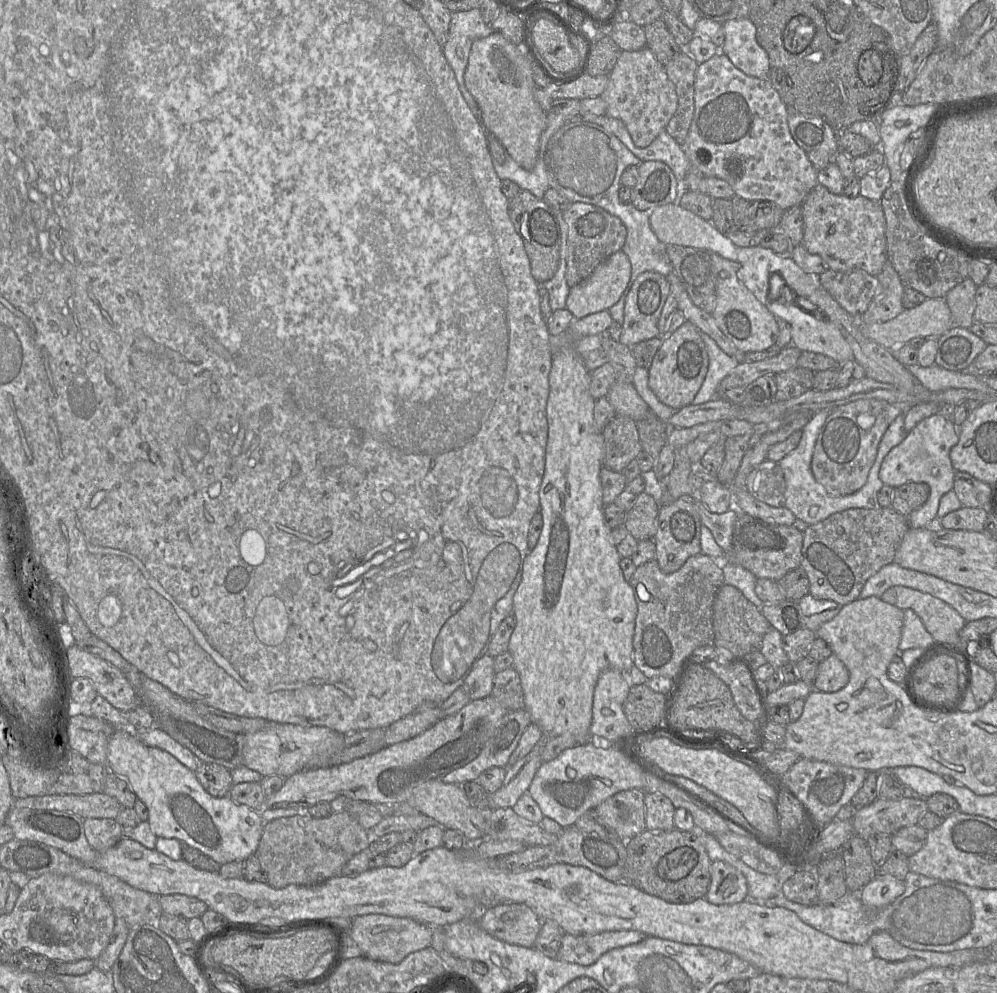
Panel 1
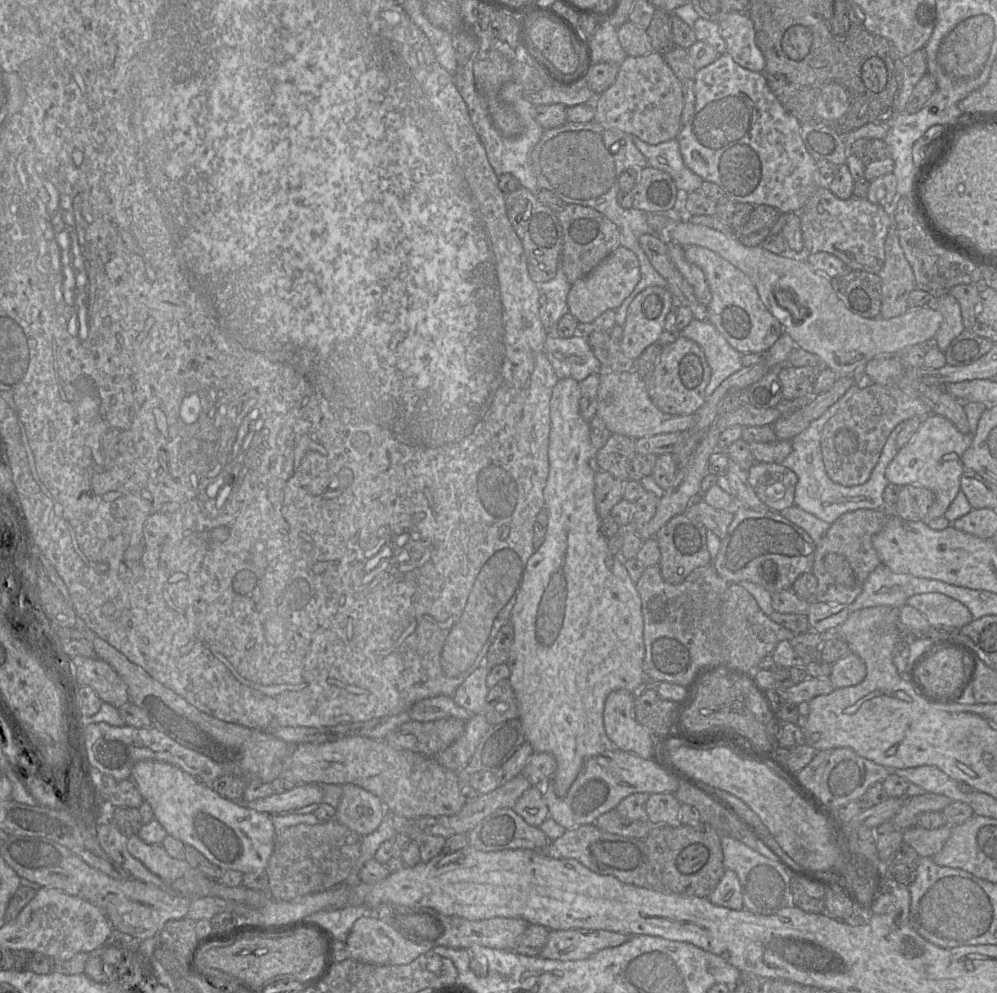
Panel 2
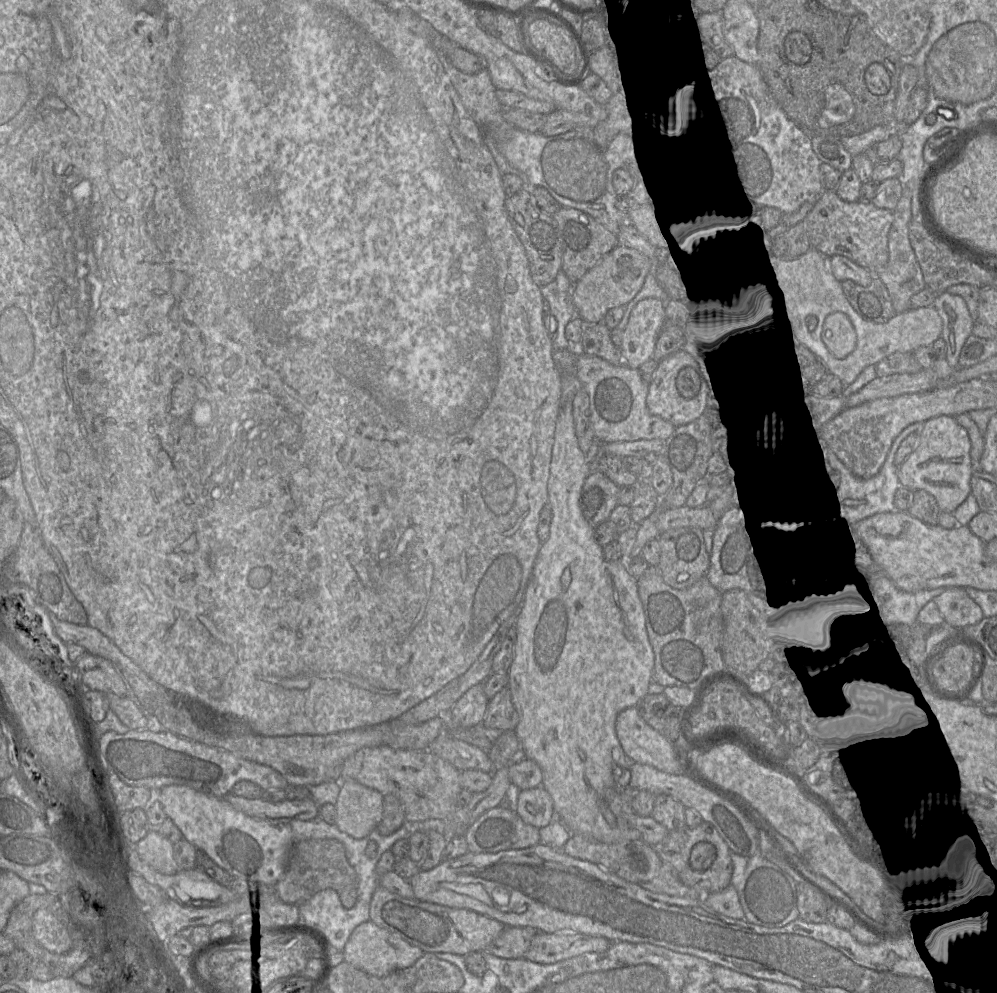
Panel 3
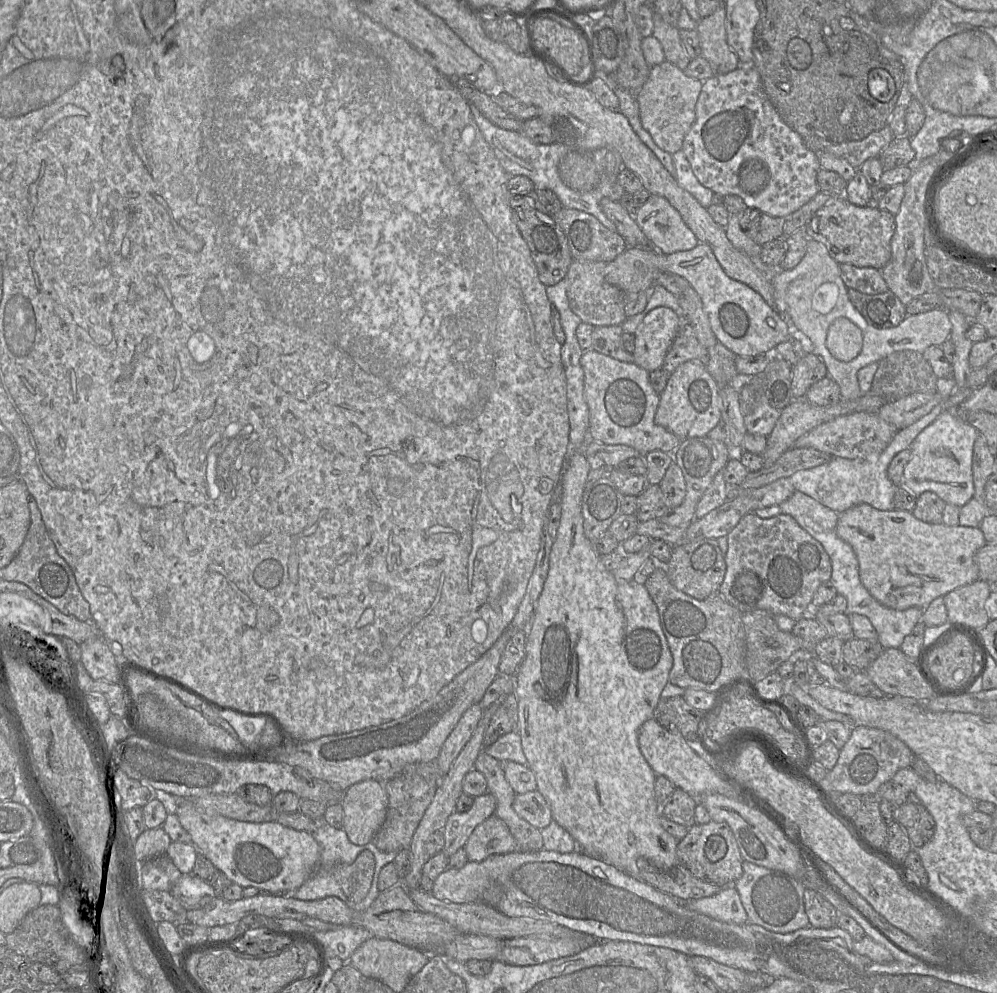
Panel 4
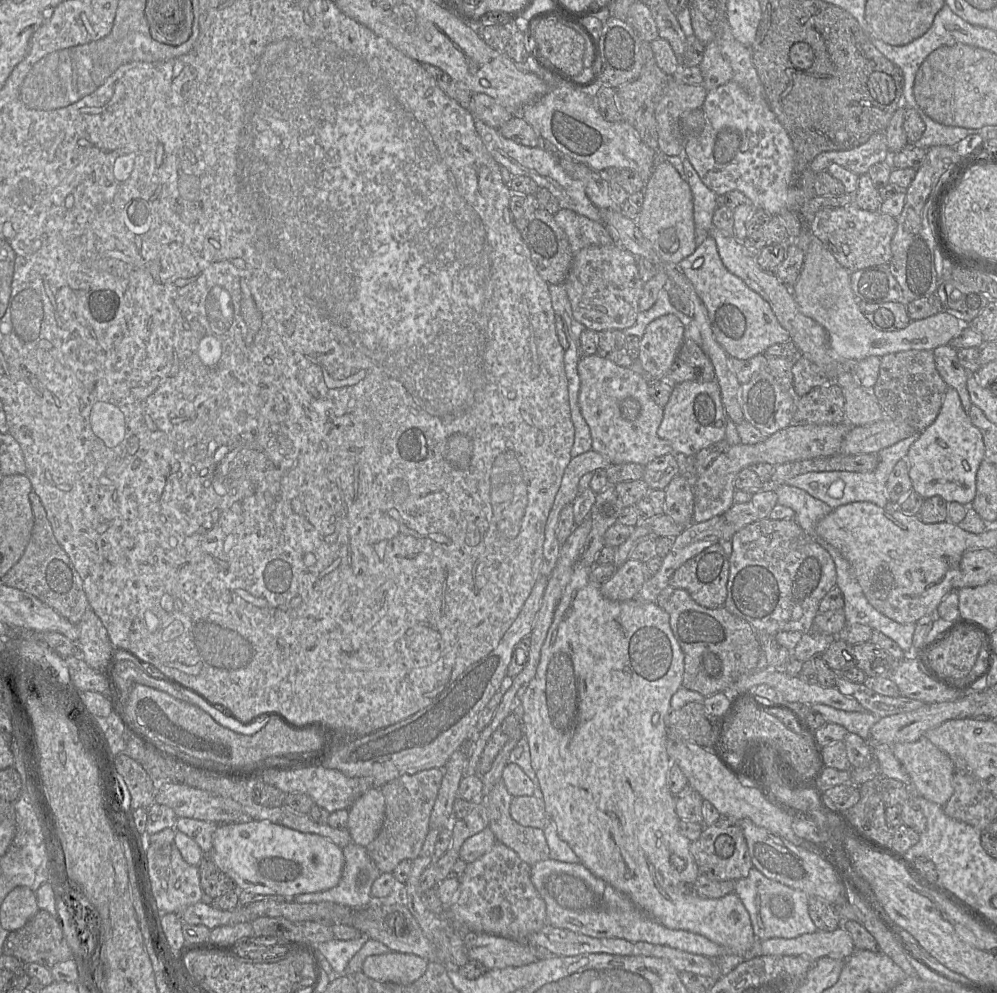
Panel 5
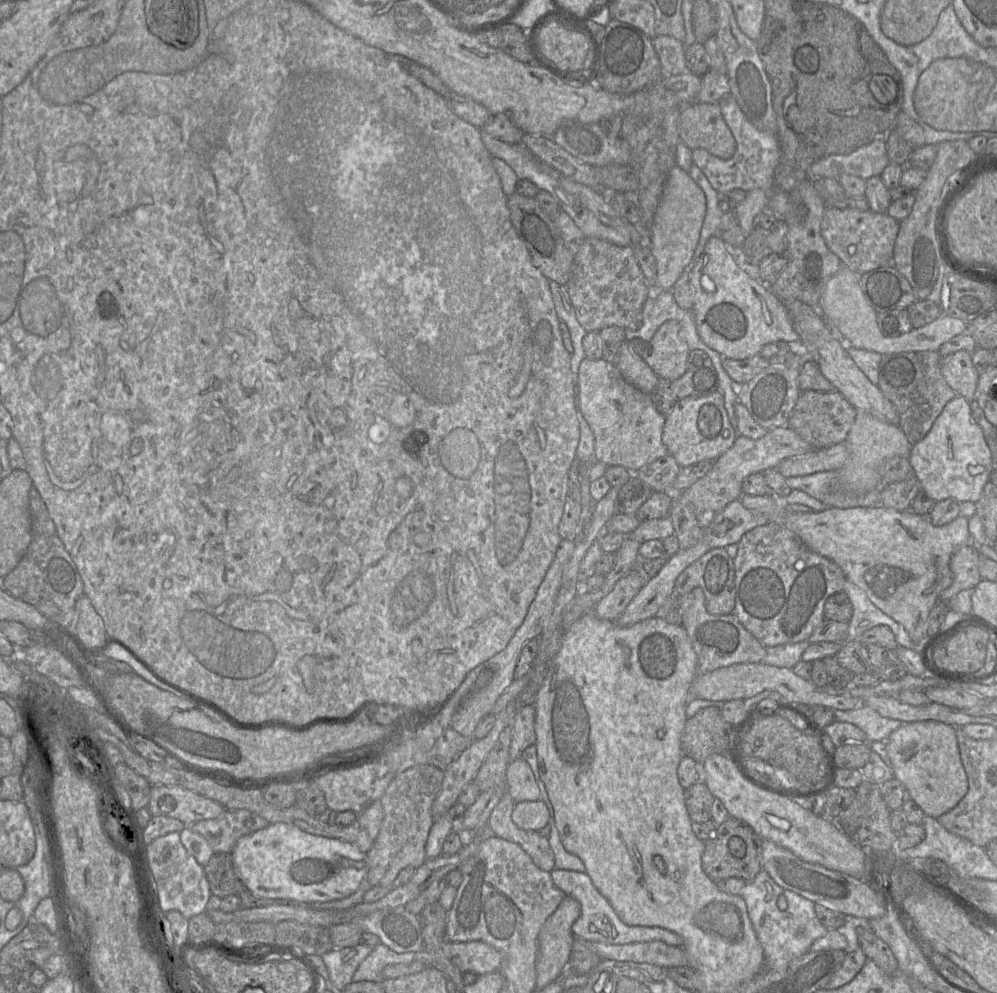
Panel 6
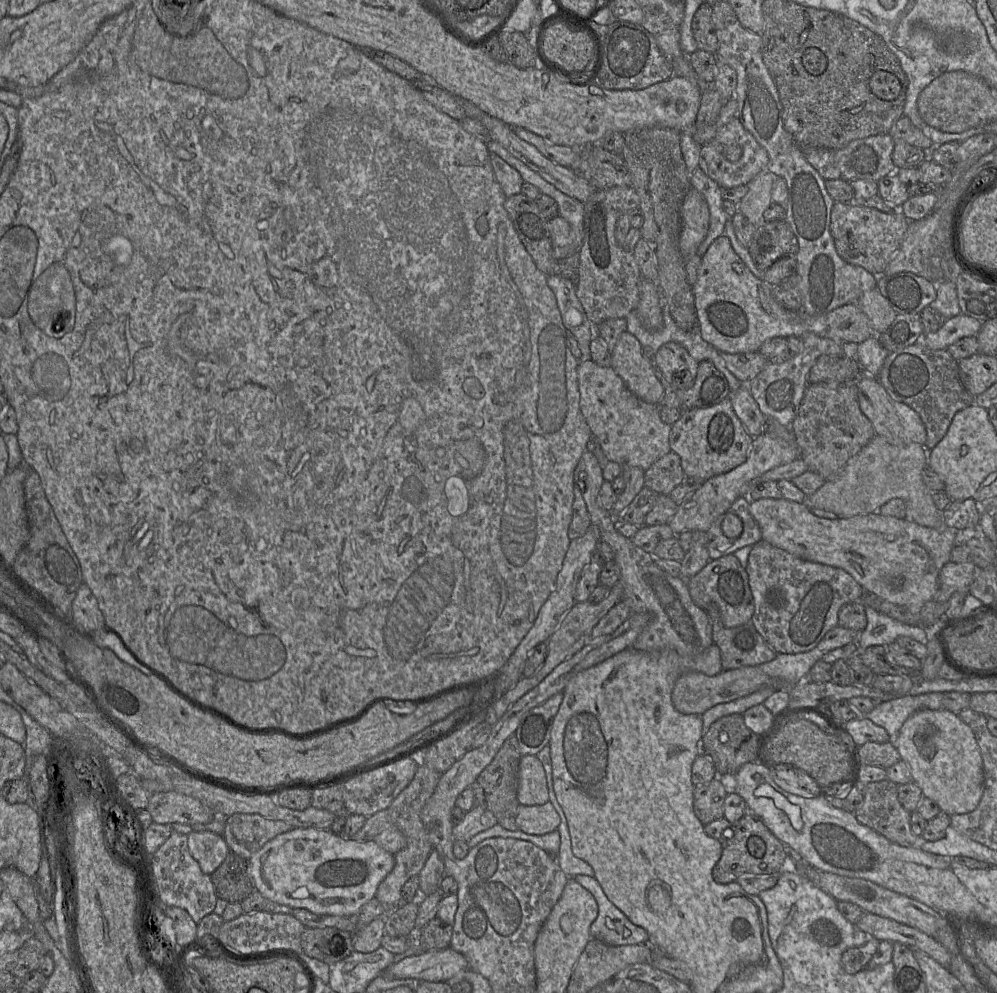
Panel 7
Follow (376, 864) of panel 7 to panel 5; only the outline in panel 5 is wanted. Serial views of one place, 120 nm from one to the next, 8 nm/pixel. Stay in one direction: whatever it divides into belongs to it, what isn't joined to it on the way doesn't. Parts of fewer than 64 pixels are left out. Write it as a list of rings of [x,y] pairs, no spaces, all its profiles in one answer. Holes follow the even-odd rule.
[[[247,820],[218,824],[213,834],[213,859],[236,883],[237,887],[255,894],[295,896],[335,887],[345,863],[343,850],[328,838],[300,832],[267,820]]]

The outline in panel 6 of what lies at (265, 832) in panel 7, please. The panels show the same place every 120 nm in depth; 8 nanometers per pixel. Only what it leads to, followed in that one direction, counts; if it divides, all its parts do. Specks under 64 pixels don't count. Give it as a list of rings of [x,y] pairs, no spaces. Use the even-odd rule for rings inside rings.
[[[225,810],[219,817],[186,824],[192,831],[206,838],[215,853],[231,853],[237,841],[266,827],[269,822],[247,810]]]

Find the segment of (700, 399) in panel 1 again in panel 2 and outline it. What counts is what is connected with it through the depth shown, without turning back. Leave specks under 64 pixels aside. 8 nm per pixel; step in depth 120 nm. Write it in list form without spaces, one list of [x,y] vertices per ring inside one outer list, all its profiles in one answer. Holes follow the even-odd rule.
[[[694,318],[681,331],[681,335],[702,348],[710,367],[711,377],[705,389],[706,399],[725,379],[743,368],[742,354],[736,351],[708,320]]]

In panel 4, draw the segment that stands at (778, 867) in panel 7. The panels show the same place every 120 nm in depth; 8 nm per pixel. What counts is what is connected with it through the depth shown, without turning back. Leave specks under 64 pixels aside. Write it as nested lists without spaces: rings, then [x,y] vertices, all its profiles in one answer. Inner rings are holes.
[[[710,821],[693,825],[687,835],[678,841],[676,853],[680,865],[705,882],[721,887],[733,886],[743,874],[744,860],[730,827],[725,823]]]

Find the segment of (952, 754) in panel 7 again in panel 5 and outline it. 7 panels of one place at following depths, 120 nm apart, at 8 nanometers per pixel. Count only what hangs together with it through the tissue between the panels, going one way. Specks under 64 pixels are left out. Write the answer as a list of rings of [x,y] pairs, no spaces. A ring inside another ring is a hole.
[[[925,737],[915,742],[894,744],[892,752],[909,775],[915,794],[942,807],[948,802],[954,791],[955,767],[945,752]]]

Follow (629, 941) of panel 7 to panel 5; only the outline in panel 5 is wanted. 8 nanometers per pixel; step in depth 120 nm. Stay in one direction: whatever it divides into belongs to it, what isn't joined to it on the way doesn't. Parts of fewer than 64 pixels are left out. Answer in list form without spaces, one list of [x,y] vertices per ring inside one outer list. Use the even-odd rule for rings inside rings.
[[[553,859],[540,861],[531,866],[531,881],[545,902],[547,925],[555,928],[568,929],[593,938],[619,938],[668,946],[712,959],[726,954],[724,947],[702,935],[663,926],[639,909],[626,895],[594,876],[581,863]]]

